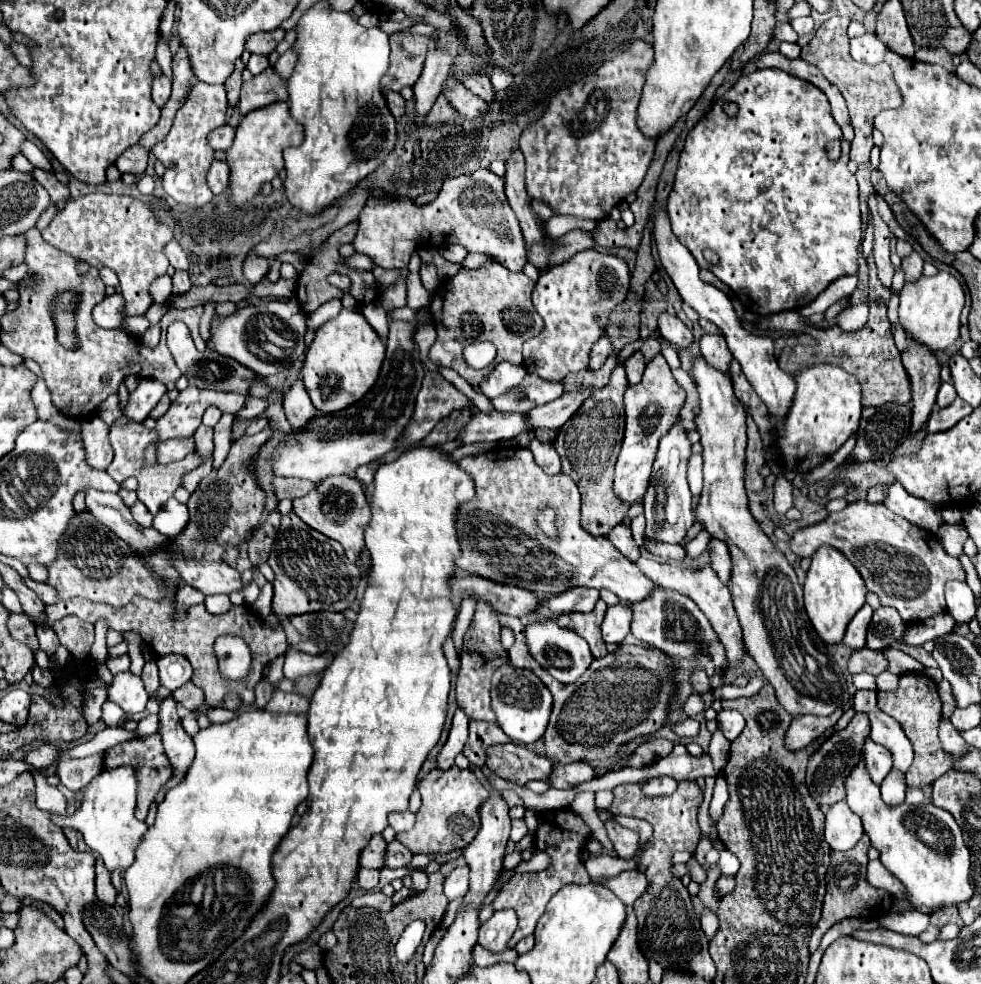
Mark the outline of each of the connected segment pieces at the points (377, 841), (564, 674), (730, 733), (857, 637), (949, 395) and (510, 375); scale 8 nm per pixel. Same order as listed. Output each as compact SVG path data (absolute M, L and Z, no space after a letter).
M373 835L365 851L361 853L361 861L359 861L361 867L383 869L385 867L385 847L387 847L387 841L381 835Z
M545 621L545 623L531 623L525 627L527 633L527 645L531 655L537 659L537 663L547 669L557 681L569 685L575 683L587 669L589 663L593 663L593 655L589 651L589 645L583 637L579 637L575 631L561 629L555 621Z
M723 709L717 713L717 723L721 725L721 731L727 741L733 741L735 737L739 737L739 733L745 727L743 715L739 711L729 711L729 709Z
M863 605L857 615L851 619L849 627L847 627L847 633L843 637L843 643L853 647L853 649L861 649L865 647L865 633L867 633L867 625L871 621L871 615L873 615L873 607L871 605Z
M943 383L941 389L939 389L939 393L937 393L937 405L939 405L939 407L947 407L947 405L953 403L955 397L957 397L955 387L953 387L951 383Z
M499 363L495 365L495 369L481 381L481 393L489 399L511 391L513 387L517 387L523 377L525 377L525 367L519 365L511 365L511 363Z

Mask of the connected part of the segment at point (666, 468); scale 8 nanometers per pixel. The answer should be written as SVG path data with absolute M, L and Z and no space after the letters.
M675 421L673 427L659 439L659 449L653 461L651 481L645 493L645 535L643 539L653 539L661 543L681 543L689 527L695 523L695 513L691 509L691 491L687 485L687 463L691 455L691 441L687 429Z

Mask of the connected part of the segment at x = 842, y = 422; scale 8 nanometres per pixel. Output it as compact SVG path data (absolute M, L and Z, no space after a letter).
M835 365L807 367L795 375L797 393L783 425L775 423L777 451L783 455L787 469L807 473L819 467L831 453L835 453L859 427L861 419L861 385L857 379Z

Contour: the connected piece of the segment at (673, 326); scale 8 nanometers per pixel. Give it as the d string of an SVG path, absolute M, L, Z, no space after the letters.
M663 313L659 317L659 333L673 345L677 345L679 349L689 349L693 339L693 333L689 327L685 327L685 323L679 317L673 317L669 313Z

